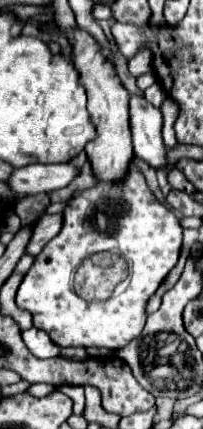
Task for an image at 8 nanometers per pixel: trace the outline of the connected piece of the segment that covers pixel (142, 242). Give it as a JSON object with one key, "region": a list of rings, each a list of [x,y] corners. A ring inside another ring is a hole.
{"region":[[[134,160],[128,166],[126,178],[118,182],[98,182],[96,186],[88,190],[78,190],[70,196],[64,212],[64,222],[62,222],[62,232],[50,240],[44,250],[36,256],[36,262],[32,268],[26,272],[18,294],[16,294],[16,304],[20,310],[28,310],[32,314],[32,326],[38,330],[44,330],[50,340],[60,346],[82,346],[82,348],[110,348],[118,350],[124,348],[130,340],[134,340],[144,324],[146,324],[146,302],[150,296],[158,290],[158,286],[164,282],[168,272],[176,266],[178,256],[180,256],[180,244],[182,244],[182,228],[178,224],[178,218],[162,206],[154,194],[150,192],[142,172],[134,164]],[[96,252],[114,252],[126,258],[128,270],[130,270],[130,284],[122,292],[122,296],[112,296],[104,302],[86,302],[74,292],[74,274],[76,268],[82,264],[84,258],[96,254]]]}

